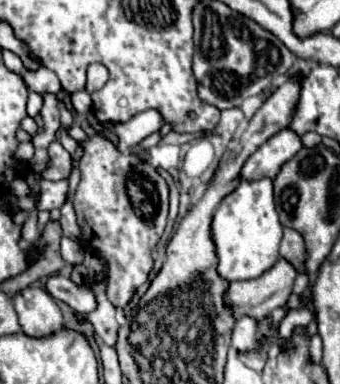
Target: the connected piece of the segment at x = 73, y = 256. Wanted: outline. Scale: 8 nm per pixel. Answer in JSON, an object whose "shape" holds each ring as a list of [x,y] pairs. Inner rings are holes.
{"shape":[[[63,237],[63,239],[61,239],[61,255],[63,255],[63,259],[65,259],[67,263],[77,265],[77,263],[83,261],[83,247],[81,247],[79,243],[71,241],[69,237]]]}

